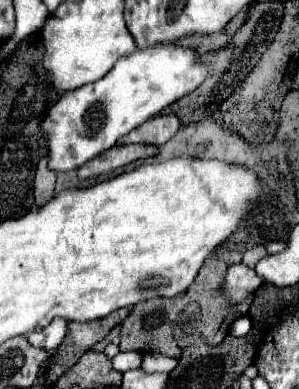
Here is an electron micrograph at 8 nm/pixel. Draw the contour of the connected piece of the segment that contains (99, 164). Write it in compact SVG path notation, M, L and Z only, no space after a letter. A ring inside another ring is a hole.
M131 144L131 146L115 146L107 152L103 152L101 156L93 158L91 162L87 162L85 166L79 168L79 178L87 180L87 178L95 178L101 174L109 174L121 166L127 166L135 160L141 158L151 158L157 154L155 146L147 146L147 144Z

